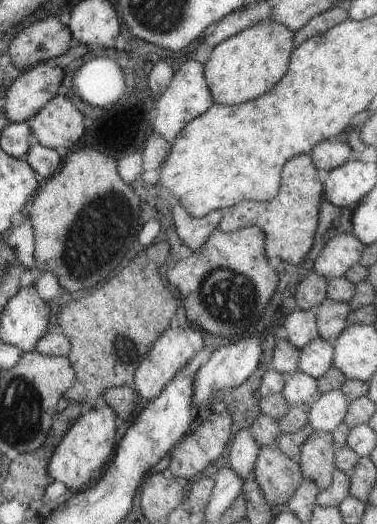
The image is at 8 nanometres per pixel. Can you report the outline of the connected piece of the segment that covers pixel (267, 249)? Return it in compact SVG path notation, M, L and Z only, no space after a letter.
M307 153L292 157L280 173L277 195L266 202L245 200L223 210L217 228L221 232L233 232L248 226L256 226L264 234L264 255L278 257L288 264L298 265L312 245L322 193L322 183L316 176L316 167Z

